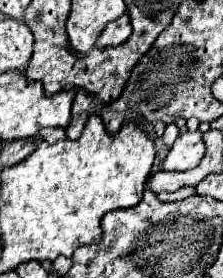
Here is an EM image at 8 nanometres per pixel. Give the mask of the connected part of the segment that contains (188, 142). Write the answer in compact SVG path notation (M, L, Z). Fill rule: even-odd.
M186 131L178 135L174 147L170 149L168 157L160 165L162 171L188 171L200 163L206 153L206 145L200 131Z

